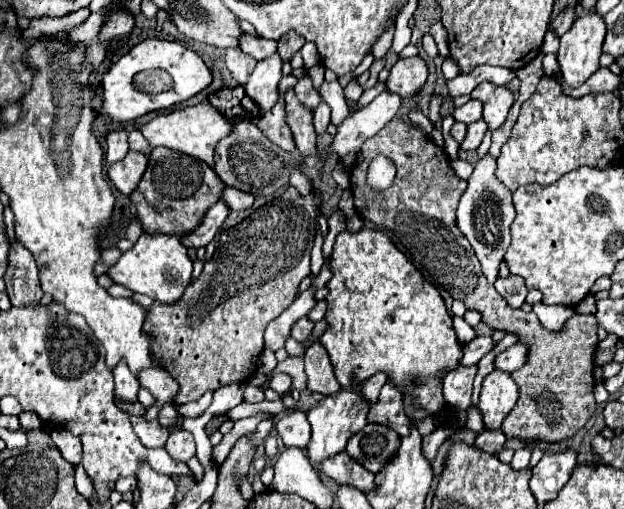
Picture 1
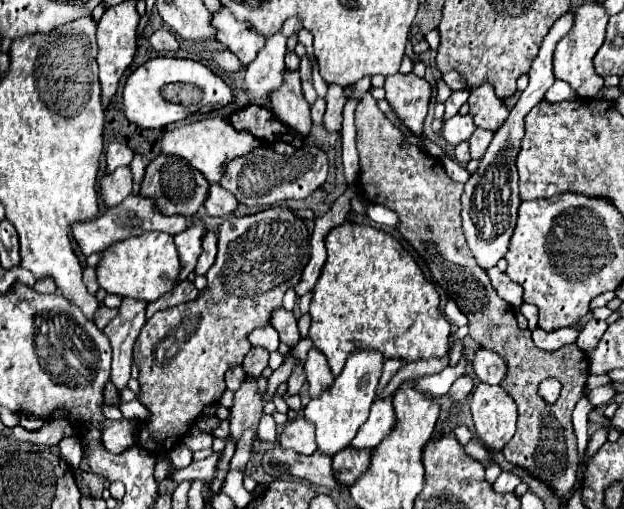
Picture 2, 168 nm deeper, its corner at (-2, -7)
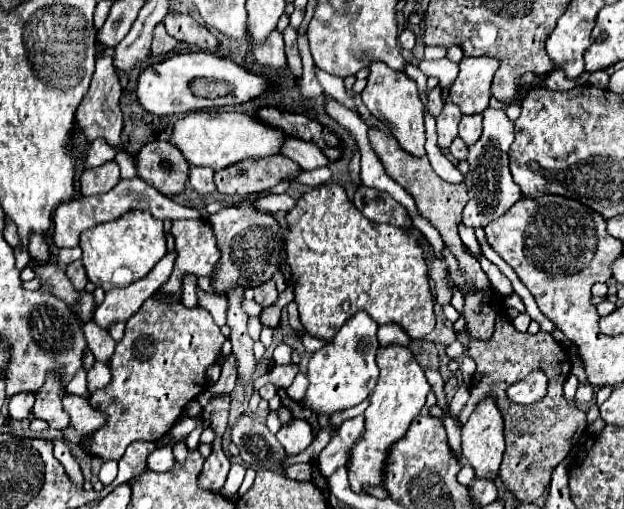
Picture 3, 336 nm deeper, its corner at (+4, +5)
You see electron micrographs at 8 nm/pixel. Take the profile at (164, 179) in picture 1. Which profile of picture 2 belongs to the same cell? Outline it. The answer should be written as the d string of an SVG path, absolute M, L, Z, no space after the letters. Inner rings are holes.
M161 154L153 162L149 162L149 166L145 170L145 178L141 182L139 196L153 200L155 206L157 206L157 210L161 214L165 214L165 216L179 214L179 216L191 218L205 204L205 200L209 196L209 182L207 182L207 178L201 172L197 172L185 160L181 160L177 156Z

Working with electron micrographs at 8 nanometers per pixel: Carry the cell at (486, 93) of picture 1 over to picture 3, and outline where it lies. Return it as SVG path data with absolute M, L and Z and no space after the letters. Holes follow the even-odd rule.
M487 56L463 58L459 62L459 74L449 90L449 98L464 115L482 113L489 106L489 88L497 68L499 60Z

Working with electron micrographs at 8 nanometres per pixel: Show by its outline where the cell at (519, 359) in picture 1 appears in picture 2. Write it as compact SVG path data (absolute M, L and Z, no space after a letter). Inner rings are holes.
M479 350L473 356L473 368L477 378L485 384L499 384L507 374L505 358L491 350Z

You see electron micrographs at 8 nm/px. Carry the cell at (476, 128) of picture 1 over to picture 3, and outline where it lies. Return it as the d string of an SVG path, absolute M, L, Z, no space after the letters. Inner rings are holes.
M473 114L473 116L463 116L463 118L461 118L459 136L463 138L463 142L465 142L467 146L471 146L471 144L475 144L475 142L479 140L481 130L483 130L481 122L483 122L483 114Z

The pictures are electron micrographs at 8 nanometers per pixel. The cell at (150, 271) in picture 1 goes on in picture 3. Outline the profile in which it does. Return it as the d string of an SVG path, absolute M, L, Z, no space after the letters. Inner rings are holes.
M129 210L113 222L97 224L91 230L81 234L79 242L83 256L81 262L85 266L89 282L105 292L111 288L125 288L141 278L145 278L151 268L165 256L165 232L163 222L153 218L147 210Z

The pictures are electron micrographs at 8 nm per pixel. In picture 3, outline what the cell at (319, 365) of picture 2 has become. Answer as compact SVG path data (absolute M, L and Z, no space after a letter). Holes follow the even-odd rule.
M307 332L303 334L301 342L303 342L303 346L305 346L305 350L307 350L307 352L317 352L319 348L323 348L323 346L327 344L327 340L323 340L323 338L315 338L315 336L307 334Z

